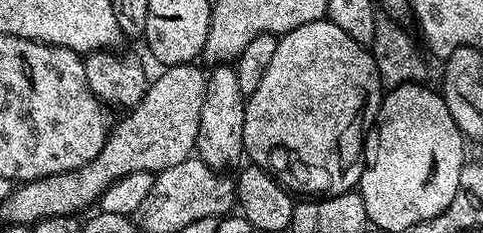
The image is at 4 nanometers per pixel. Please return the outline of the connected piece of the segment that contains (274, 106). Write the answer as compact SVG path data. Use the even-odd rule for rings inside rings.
M328 19L303 23L303 27L295 27L289 33L280 34L275 55L271 58L271 63L267 67L267 72L263 74L263 79L259 82L259 87L248 94L245 102L245 114L243 115L243 147L244 156L252 164L266 169L280 185L297 195L324 195L334 197L340 193L348 193L356 190L361 184L361 170L363 168L363 154L365 152L365 139L369 136L369 130L373 128L377 112L381 109L381 99L383 96L383 86L381 76L375 67L375 59L372 52L366 46L355 43L351 35L347 35L335 23Z

